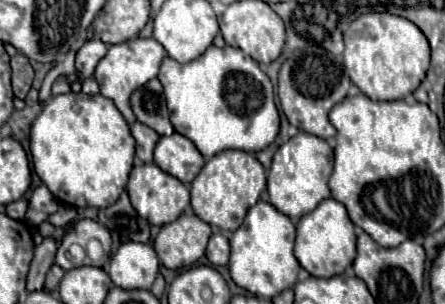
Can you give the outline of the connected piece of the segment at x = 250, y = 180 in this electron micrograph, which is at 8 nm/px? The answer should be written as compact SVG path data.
M225 150L217 156L213 156L211 160L205 162L205 166L201 168L201 172L197 174L197 178L191 182L191 206L193 212L207 224L217 226L219 230L237 230L247 214L247 210L259 200L259 194L265 190L265 170L261 166L261 162L249 154L249 152L241 152L241 150Z

